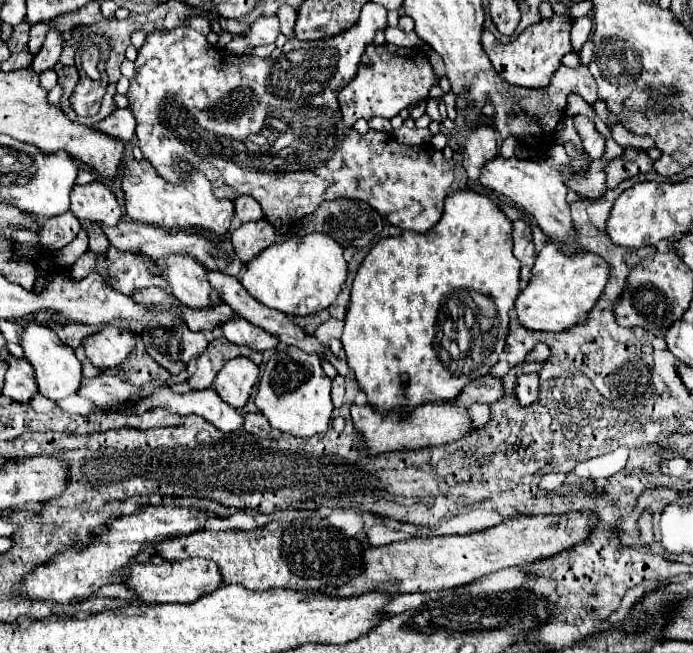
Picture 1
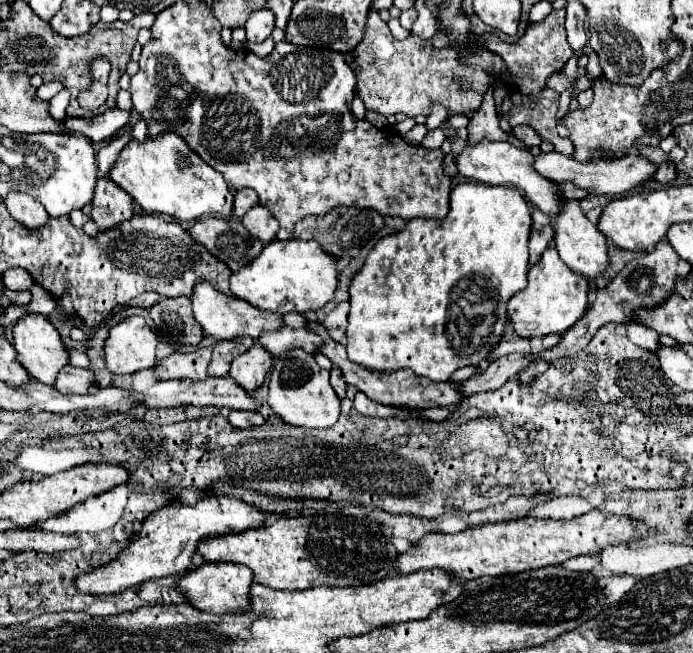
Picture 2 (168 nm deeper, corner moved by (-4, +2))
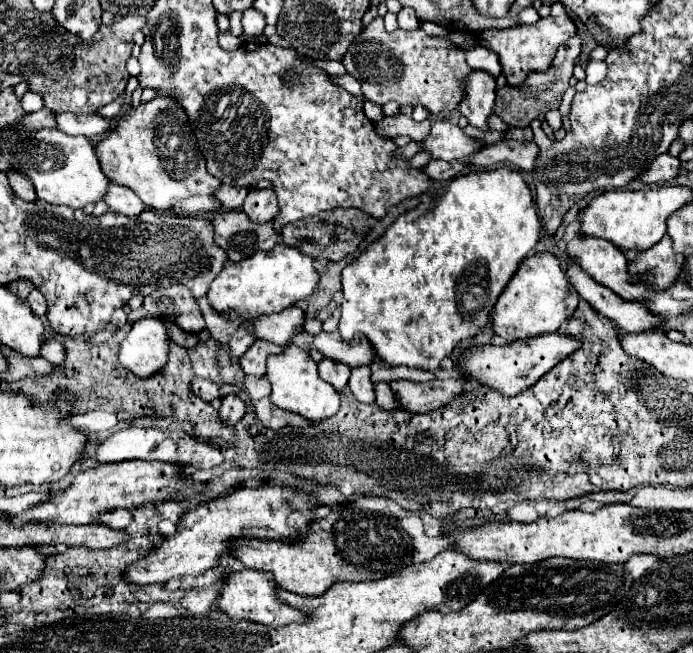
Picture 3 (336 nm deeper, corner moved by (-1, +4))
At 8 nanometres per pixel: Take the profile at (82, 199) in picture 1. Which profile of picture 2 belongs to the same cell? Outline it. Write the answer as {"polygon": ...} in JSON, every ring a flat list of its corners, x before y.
{"polygon":[[99,178,91,204,91,220,97,224,101,232,119,226,121,222,127,222,133,216,131,196,127,196,125,190,115,186,111,178]]}

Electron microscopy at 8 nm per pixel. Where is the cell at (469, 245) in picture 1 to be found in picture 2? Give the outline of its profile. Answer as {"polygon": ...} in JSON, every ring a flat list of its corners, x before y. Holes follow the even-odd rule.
{"polygon":[[467,182,467,184,457,184,451,190,451,208,449,208,449,214,445,220,435,222,435,220,413,218,407,222,407,226,401,232,381,238,373,246,363,268,355,274,355,278,349,286,351,312,349,312,349,326,347,326,347,354,349,354,351,362,361,364,369,370,383,370,383,372,395,372,395,370,399,370,399,366,405,366,405,368,411,368,415,374,427,376,429,380,435,380,435,382,447,382,455,370,469,366,469,364,487,366,489,352,495,350,499,338,503,336,505,324,507,324,507,300,513,294,525,290,525,286,527,286,529,228,531,228,531,208,519,190,513,190,507,186,485,186,485,184],[383,262,391,262,391,266,385,268]]}

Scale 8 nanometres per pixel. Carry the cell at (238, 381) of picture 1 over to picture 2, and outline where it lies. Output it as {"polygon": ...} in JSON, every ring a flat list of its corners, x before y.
{"polygon":[[255,344,251,350,247,350,247,354,235,358,229,376,239,386,243,386,247,394,253,394,263,384,267,372,271,370,271,360,273,356,267,350,263,350,263,346]]}

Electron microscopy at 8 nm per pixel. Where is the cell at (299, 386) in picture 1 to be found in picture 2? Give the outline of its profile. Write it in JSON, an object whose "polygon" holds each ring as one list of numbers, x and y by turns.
{"polygon":[[299,348,275,356,269,380,269,406,283,422,301,428,331,428,339,418,339,398,329,384,329,370,323,370,313,354]]}

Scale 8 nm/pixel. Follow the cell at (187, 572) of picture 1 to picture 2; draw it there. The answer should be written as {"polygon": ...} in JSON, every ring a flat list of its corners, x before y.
{"polygon":[[203,562,195,570,189,570,187,574,179,576,179,590,187,598,189,604,193,604,199,610,213,612,213,614,225,614,231,610,245,610,249,604,249,586,251,586,251,570,241,564,231,562]]}

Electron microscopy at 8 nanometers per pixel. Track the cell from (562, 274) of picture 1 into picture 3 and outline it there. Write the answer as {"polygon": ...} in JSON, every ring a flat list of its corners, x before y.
{"polygon":[[532,254,522,260,516,276,508,282,508,288,500,294,492,308,492,328,494,334,504,340,522,340,530,336,540,336,546,332,556,332,564,320,568,320,578,306,578,292,566,280,560,260,554,254]]}

